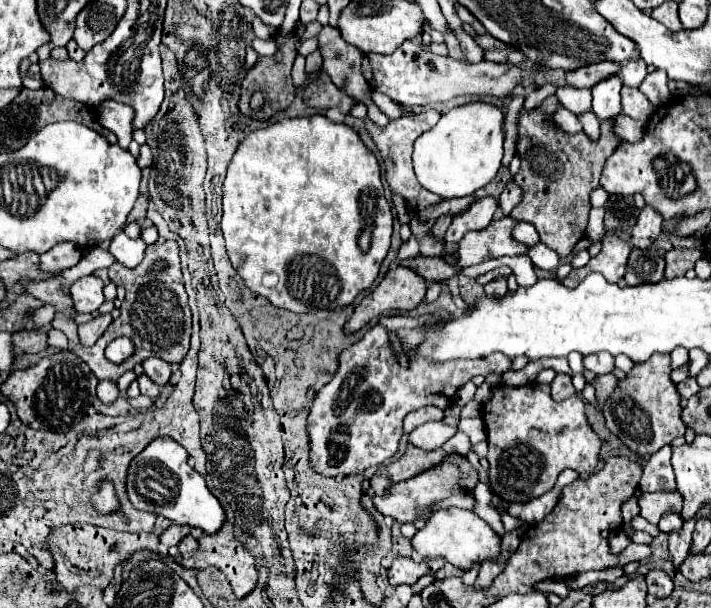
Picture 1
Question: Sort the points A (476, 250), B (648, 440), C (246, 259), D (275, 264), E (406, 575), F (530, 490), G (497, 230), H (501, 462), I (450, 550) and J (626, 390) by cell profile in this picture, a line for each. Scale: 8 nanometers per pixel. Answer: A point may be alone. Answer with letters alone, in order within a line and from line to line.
A G
B J
C D
E
F H
I

